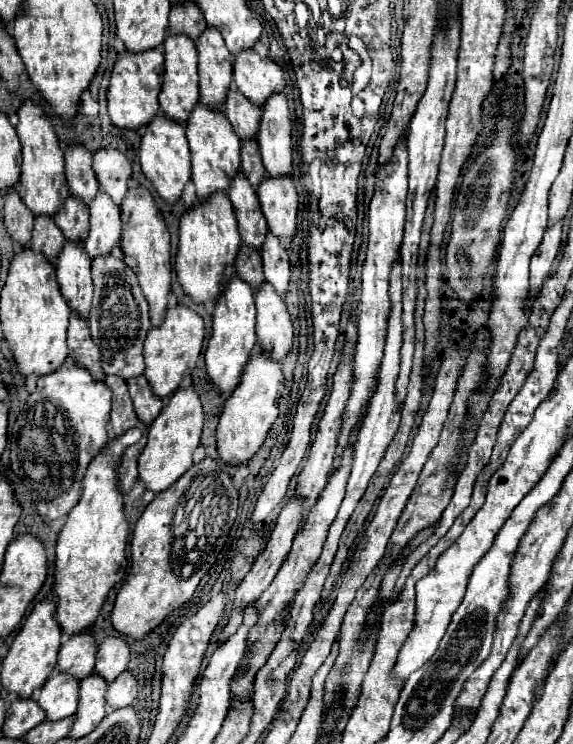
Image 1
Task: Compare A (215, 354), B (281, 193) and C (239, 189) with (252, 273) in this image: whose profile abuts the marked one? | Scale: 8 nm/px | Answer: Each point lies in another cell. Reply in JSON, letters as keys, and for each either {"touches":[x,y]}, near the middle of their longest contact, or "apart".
{"A":{"touches":[244,282]},"B":"apart","C":{"touches":[250,248]}}

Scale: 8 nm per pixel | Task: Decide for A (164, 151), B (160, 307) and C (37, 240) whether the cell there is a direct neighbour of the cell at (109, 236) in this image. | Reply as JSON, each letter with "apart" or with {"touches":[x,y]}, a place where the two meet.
{"A":"apart","B":{"touches":[122,225]},"C":"apart"}

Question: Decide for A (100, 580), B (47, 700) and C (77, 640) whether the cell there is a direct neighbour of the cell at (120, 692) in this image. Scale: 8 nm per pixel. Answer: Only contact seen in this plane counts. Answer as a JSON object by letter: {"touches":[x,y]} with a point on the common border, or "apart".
{"A":"apart","B":"apart","C":"apart"}

